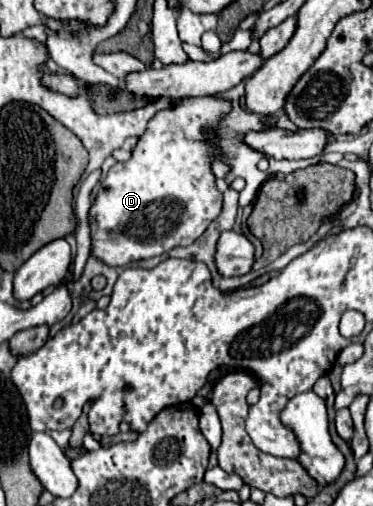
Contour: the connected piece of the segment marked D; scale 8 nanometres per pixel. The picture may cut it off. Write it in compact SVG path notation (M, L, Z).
M218 96L204 98L184 98L178 104L156 112L148 130L138 138L132 158L128 162L118 162L110 168L108 176L102 180L102 188L88 212L92 248L90 254L110 268L128 266L138 260L154 258L170 252L176 246L190 246L196 242L208 224L222 212L222 192L216 188L216 176L212 172L212 162L222 154L220 138L214 132L218 124L230 114L232 102Z

